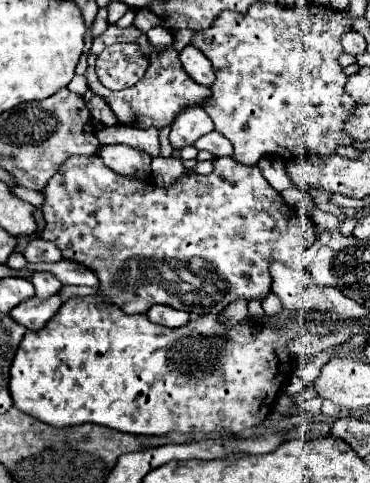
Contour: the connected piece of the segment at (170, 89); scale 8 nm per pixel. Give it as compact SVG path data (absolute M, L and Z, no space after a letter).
M110 24L106 28L106 32L100 34L100 36L96 36L94 42L92 42L87 59L86 78L88 78L88 88L92 88L96 94L100 94L100 96L106 98L106 102L110 104L110 108L114 110L116 118L122 124L134 124L134 126L140 126L140 128L148 128L148 126L164 128L164 126L170 126L174 122L174 118L182 110L186 110L190 106L202 106L212 96L212 92L208 90L208 86L200 86L192 78L188 78L188 74L184 74L184 68L180 66L180 60L178 60L178 52L172 46L166 48L164 52L156 52L156 56L152 56L152 66L146 70L146 76L142 76L142 80L136 86L120 90L120 92L112 92L108 88L104 88L100 84L100 80L96 78L96 61L94 61L94 58L106 46L116 44L120 40L146 40L146 34L140 34L140 30L136 30L134 26L130 26L130 28L118 28L114 24Z

